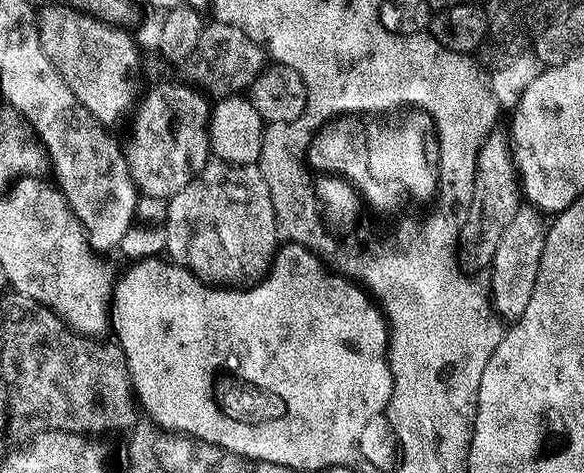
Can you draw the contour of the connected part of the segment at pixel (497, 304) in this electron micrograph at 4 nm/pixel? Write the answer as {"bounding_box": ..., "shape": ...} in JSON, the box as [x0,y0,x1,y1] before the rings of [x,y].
{"bounding_box":[488,207,548,322],"shape":[[[521,207],[512,218],[512,222],[508,222],[508,230],[504,230],[503,236],[500,237],[500,246],[496,246],[496,254],[490,263],[488,269],[490,303],[493,311],[499,317],[502,315],[506,322],[518,320],[532,298],[532,290],[536,286],[540,270],[540,254],[544,254],[548,227],[547,221],[542,220],[545,220],[543,215],[533,207]]]}

